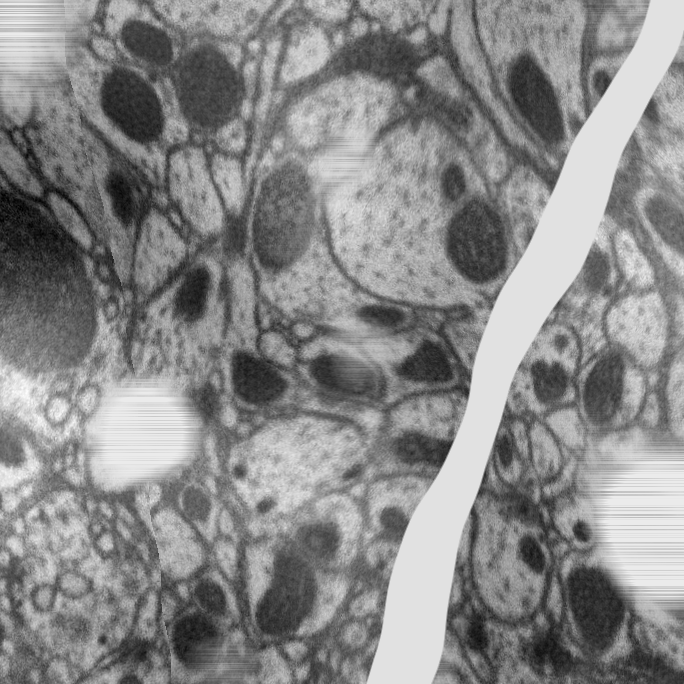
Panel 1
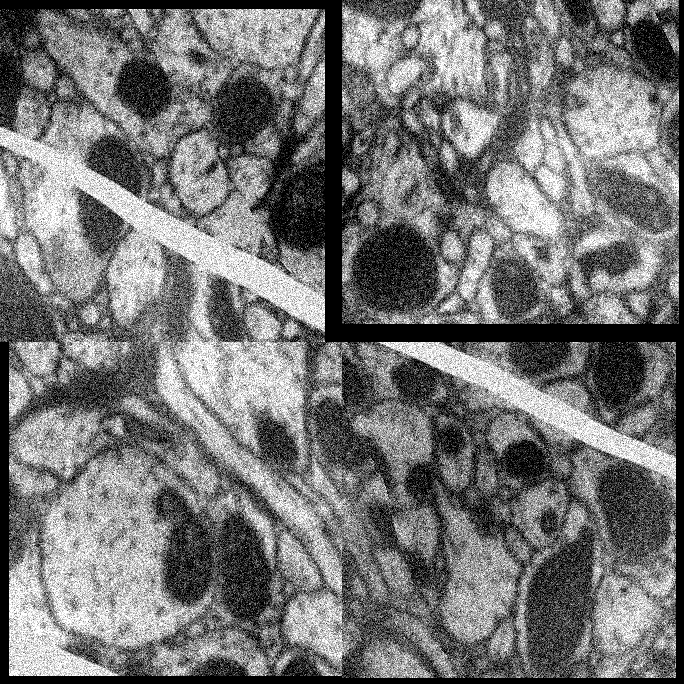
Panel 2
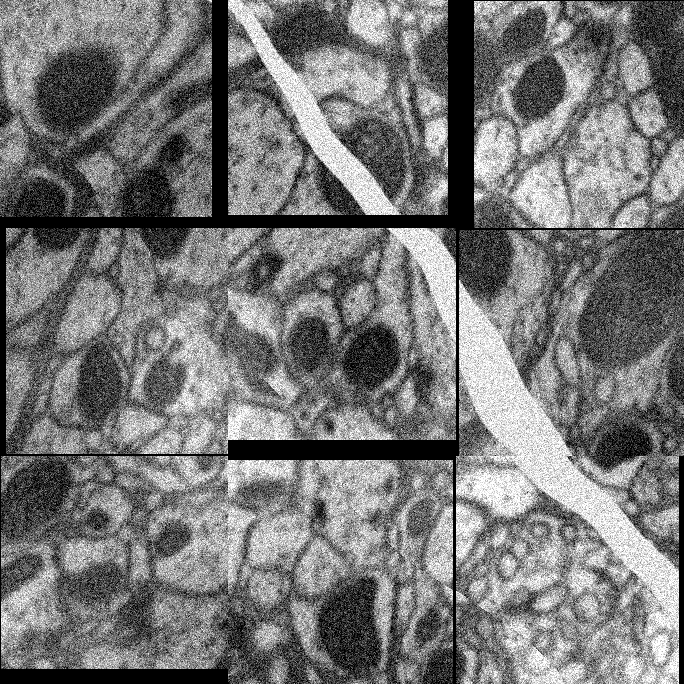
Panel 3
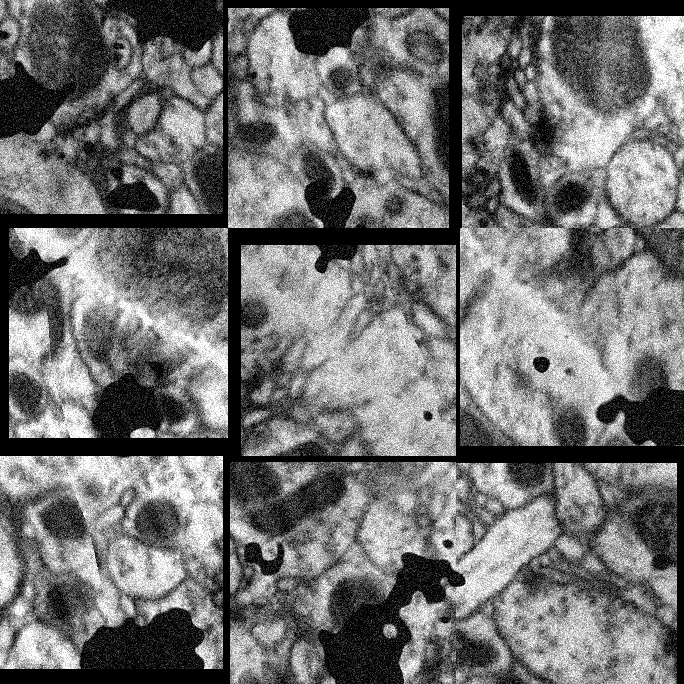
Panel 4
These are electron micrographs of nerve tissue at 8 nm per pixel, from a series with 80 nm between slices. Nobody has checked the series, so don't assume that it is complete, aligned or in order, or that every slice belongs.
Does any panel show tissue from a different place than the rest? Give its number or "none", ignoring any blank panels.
4

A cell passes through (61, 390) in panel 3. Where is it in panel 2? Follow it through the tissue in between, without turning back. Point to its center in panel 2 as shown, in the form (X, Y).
(625, 370)

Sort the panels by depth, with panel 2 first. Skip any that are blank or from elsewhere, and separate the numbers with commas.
2, 1, 3

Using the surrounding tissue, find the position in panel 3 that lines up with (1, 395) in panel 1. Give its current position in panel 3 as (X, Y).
(634, 396)

